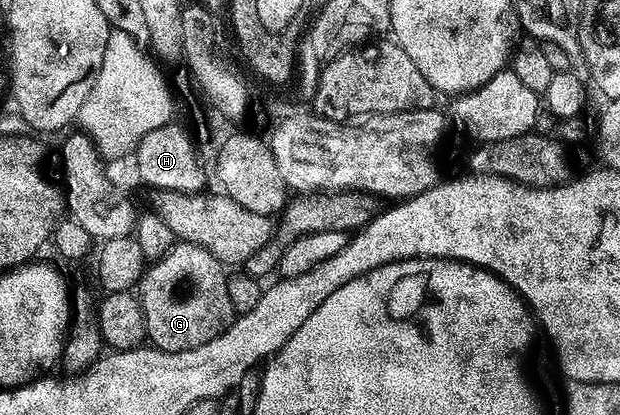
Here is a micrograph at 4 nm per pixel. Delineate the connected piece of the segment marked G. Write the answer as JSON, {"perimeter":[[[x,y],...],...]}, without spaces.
{"perimeter":[[[184,242],[174,243],[171,250],[152,261],[141,275],[139,299],[148,343],[164,352],[182,352],[195,350],[195,346],[203,346],[203,342],[211,342],[211,338],[223,334],[225,327],[232,324],[235,319],[229,293],[229,278],[230,273],[226,265],[220,264],[215,254],[203,250],[203,246]]]}

